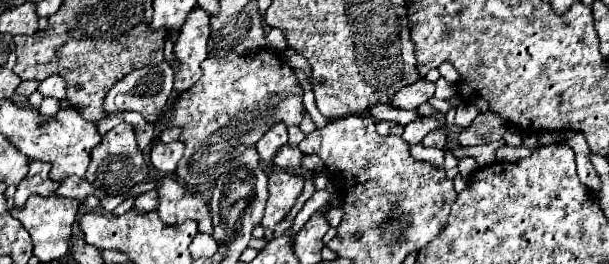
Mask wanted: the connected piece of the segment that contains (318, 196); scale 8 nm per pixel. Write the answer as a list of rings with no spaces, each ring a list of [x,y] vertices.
[[[316,190],[306,201],[303,208],[294,219],[294,233],[298,233],[306,221],[321,207],[330,200],[330,194],[327,190]]]

